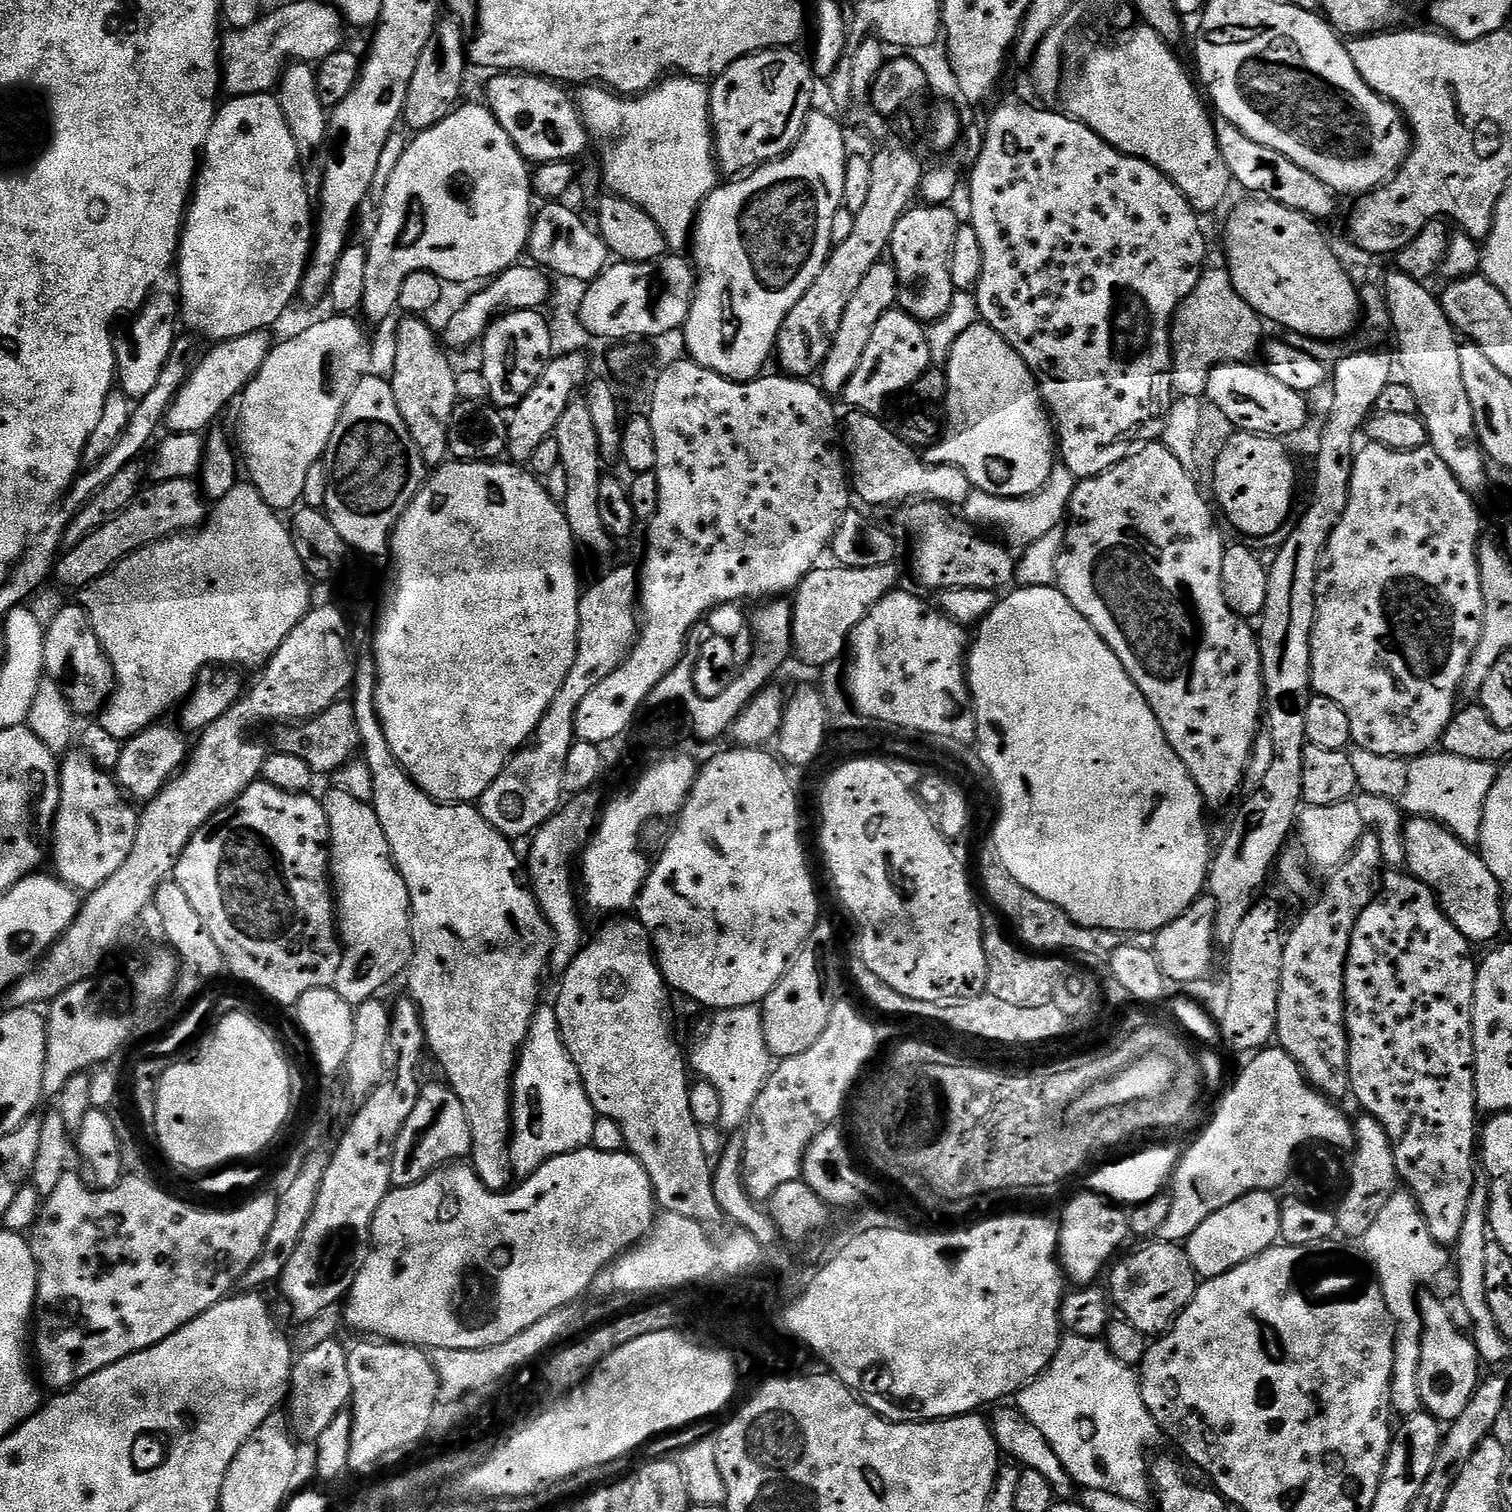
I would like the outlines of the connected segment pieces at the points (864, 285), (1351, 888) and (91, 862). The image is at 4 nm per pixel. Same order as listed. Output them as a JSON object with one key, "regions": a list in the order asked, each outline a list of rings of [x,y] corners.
{"regions":[[[[888,262],[870,266],[870,271],[867,272],[866,278],[862,278],[858,290],[854,290],[854,294],[850,294],[850,302],[846,302],[846,314],[842,314],[838,334],[834,334],[834,342],[818,373],[818,383],[829,397],[839,397],[843,393],[844,387],[850,382],[850,378],[854,378],[854,370],[858,370],[858,362],[862,362],[862,354],[866,354],[866,345],[870,343],[870,334],[874,334],[874,326],[878,326],[884,313],[893,311],[895,304],[895,268]]],[[[1365,831],[1360,841],[1353,844],[1352,851],[1327,873],[1328,881],[1320,897],[1284,941],[1274,1040],[1294,1058],[1304,1079],[1333,1102],[1343,1101],[1352,1086],[1344,1009],[1344,971],[1350,938],[1358,918],[1362,918],[1362,912],[1370,906],[1383,863],[1376,833]]],[[[75,750],[69,751],[58,764],[60,769],[60,801],[56,807],[56,819],[51,821],[50,824],[50,828],[52,828],[52,864],[56,867],[54,872],[59,879],[70,885],[72,889],[79,890],[81,893],[87,894],[94,891],[102,882],[106,882],[106,878],[110,878],[110,874],[114,874],[118,870],[120,863],[128,857],[129,850],[134,846],[134,838],[136,837],[140,817],[137,809],[134,810],[131,808],[133,805],[126,799],[124,789],[116,783],[115,775],[109,774],[105,769],[97,765],[84,750],[77,750],[78,752],[74,751]]]]}

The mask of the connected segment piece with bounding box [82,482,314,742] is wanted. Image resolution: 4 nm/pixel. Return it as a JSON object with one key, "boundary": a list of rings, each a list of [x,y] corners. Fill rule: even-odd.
{"boundary":[[[237,482],[234,490],[230,490],[230,494],[226,494],[226,498],[215,501],[203,526],[187,532],[177,532],[175,536],[168,536],[146,548],[141,548],[133,556],[124,557],[111,572],[107,572],[105,576],[101,576],[100,579],[83,589],[83,607],[94,626],[94,634],[98,634],[98,642],[103,646],[109,662],[112,663],[112,672],[116,676],[108,703],[99,713],[98,725],[112,734],[116,740],[127,742],[145,728],[151,728],[157,723],[160,717],[156,716],[162,715],[176,700],[176,676],[195,677],[200,669],[209,666],[245,666],[244,664],[263,666],[267,664],[269,658],[286,638],[286,634],[290,634],[290,630],[294,630],[294,626],[298,626],[298,622],[313,607],[313,581],[304,569],[302,558],[298,558],[298,550],[294,550],[289,525],[285,521],[283,524],[276,516],[279,516],[277,509],[270,507],[265,502],[262,494],[258,494],[258,490],[251,482]]]}

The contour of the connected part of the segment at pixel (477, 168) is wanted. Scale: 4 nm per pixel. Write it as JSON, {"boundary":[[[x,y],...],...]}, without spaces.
{"boundary":[[[461,103],[442,122],[438,122],[432,128],[427,128],[424,132],[415,133],[408,144],[408,149],[396,160],[396,165],[392,168],[392,173],[388,176],[388,181],[384,184],[384,197],[380,200],[380,221],[376,224],[376,229],[372,232],[372,241],[366,244],[368,257],[366,258],[366,286],[362,293],[360,308],[364,312],[363,319],[369,325],[380,324],[383,320],[388,320],[400,307],[400,295],[402,294],[402,282],[414,272],[432,272],[439,276],[441,280],[452,284],[468,284],[471,280],[491,281],[494,277],[505,272],[519,263],[528,245],[529,230],[534,214],[532,200],[534,193],[532,190],[531,169],[513,140],[507,134],[497,119],[494,118],[491,108],[480,104]]]}

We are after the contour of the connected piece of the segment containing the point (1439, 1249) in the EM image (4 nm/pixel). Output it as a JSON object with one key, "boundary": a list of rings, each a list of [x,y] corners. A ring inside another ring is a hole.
{"boundary":[[[1398,1190],[1382,1206],[1382,1214],[1374,1221],[1374,1226],[1366,1230],[1362,1237],[1362,1251],[1376,1268],[1382,1294],[1386,1298],[1388,1315],[1396,1329],[1396,1350],[1392,1371],[1392,1410],[1407,1418],[1421,1411],[1420,1391],[1418,1390],[1418,1366],[1420,1365],[1420,1339],[1424,1334],[1420,1307],[1416,1305],[1420,1275],[1432,1280],[1444,1267],[1450,1264],[1450,1252],[1441,1246],[1430,1232],[1416,1197],[1407,1190]]]}

